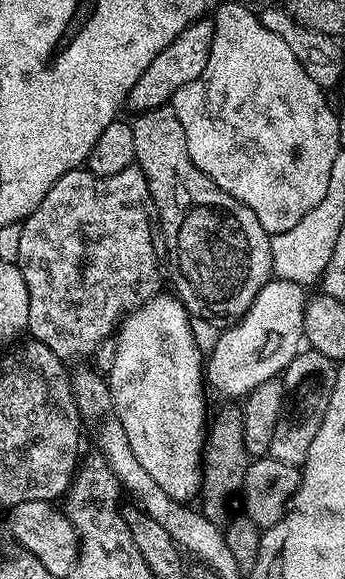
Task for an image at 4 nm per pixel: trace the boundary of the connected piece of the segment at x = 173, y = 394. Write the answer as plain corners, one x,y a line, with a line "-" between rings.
157,295
152,297
144,305
139,305
139,307
132,310
132,312
120,322
118,332
114,337
115,349
113,351
113,366
106,372
106,380
110,387
110,395
112,396
114,416
122,423
122,431
126,433
126,439
130,443
130,451
134,451
134,456
138,459
138,463
142,463
143,470
150,475
150,479
154,479
154,483
158,483
158,487
162,487
162,491
166,491
166,495
170,495
170,499
181,503
188,503
191,502
200,491
202,458
206,448
206,426
210,421
210,416
208,417
208,401
204,398
204,387
206,391
206,357
203,352
200,354
200,345
196,342
195,335
192,334
193,322
190,320
190,314
188,310
185,309
184,304
182,304
179,297
175,295
169,295
169,297
164,296
165,295

